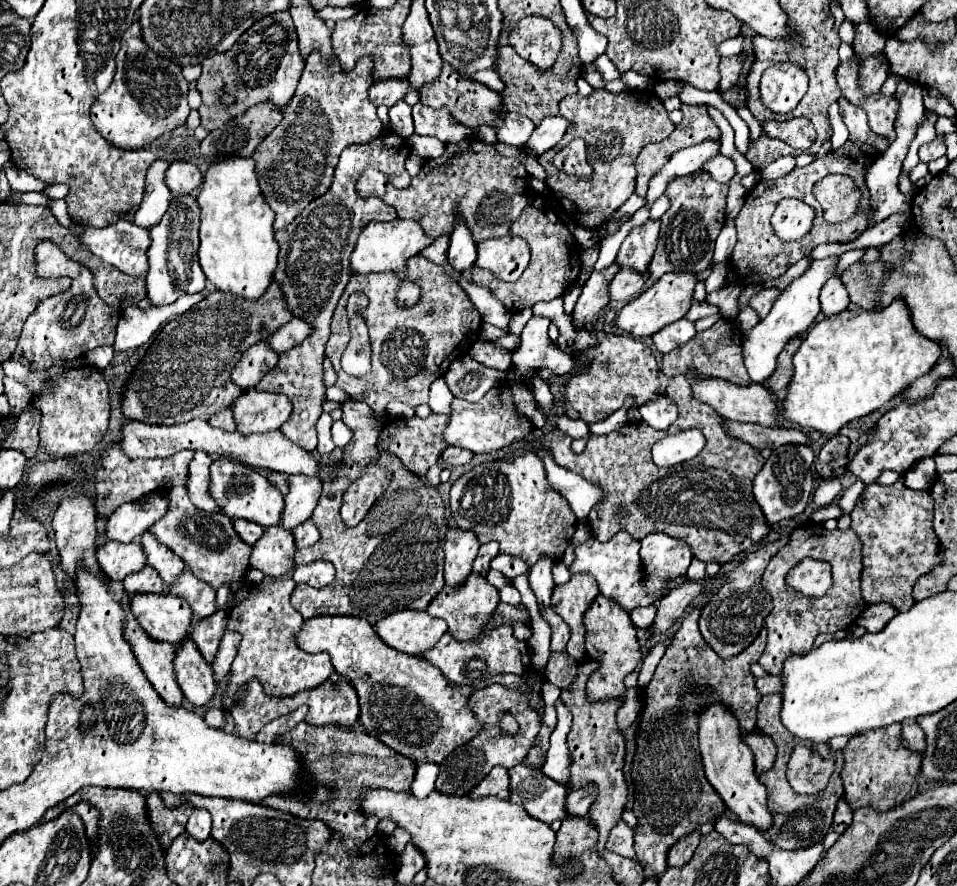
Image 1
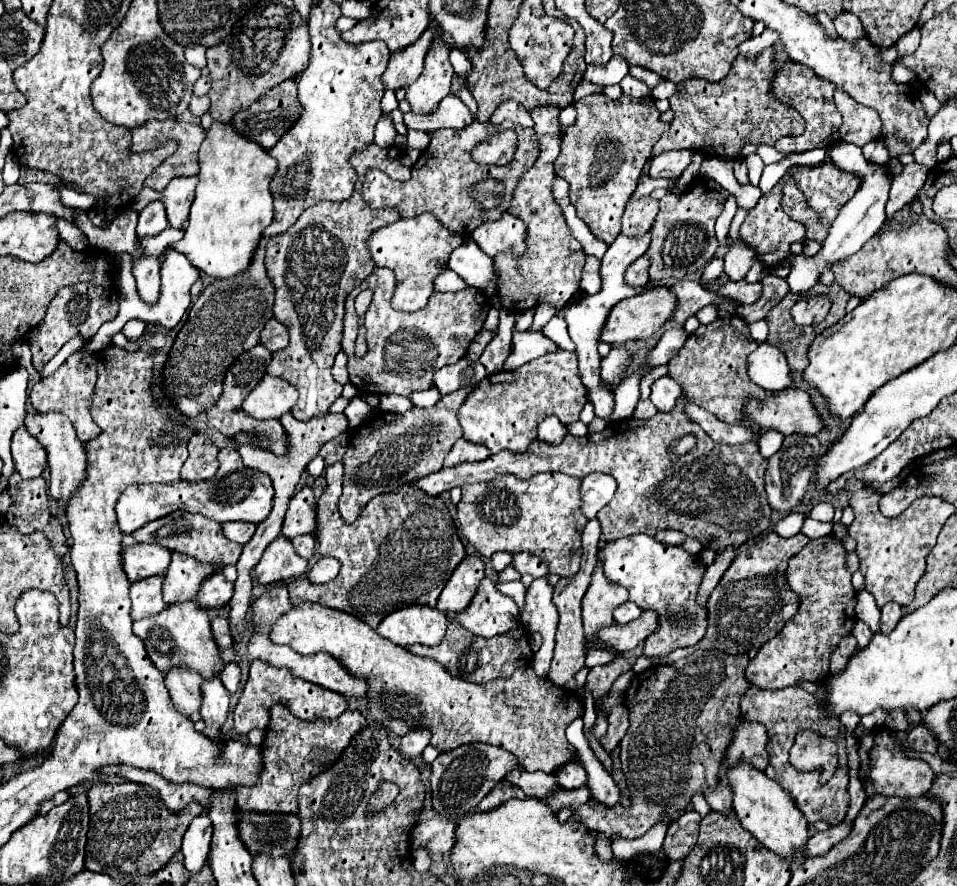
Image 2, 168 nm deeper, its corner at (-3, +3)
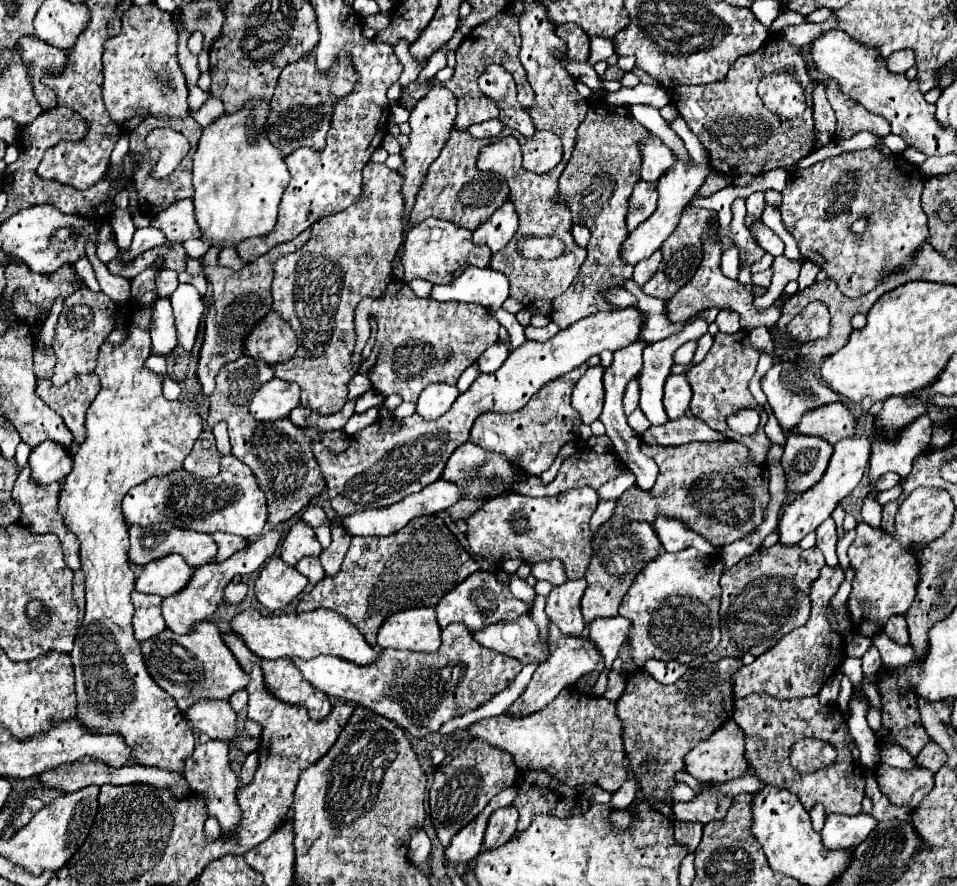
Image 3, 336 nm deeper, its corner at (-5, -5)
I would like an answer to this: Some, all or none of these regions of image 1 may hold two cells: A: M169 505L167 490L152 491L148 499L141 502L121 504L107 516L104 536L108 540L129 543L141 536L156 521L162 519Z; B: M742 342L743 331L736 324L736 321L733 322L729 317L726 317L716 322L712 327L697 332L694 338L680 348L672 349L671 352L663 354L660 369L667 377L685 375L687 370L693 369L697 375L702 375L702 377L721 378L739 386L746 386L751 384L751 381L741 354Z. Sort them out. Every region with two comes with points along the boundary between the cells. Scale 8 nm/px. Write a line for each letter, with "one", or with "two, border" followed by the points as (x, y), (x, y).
A: one
B: one

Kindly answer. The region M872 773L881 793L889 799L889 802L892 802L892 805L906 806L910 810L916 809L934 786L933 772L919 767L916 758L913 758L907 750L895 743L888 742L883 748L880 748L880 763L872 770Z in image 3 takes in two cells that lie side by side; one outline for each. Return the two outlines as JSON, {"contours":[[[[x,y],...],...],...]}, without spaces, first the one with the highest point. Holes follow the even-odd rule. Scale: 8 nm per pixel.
{"contours":[[[[890,742],[884,745],[883,748],[880,748],[880,762],[904,770],[911,770],[918,767],[916,758],[913,758],[913,756],[909,754],[907,750],[903,749],[903,747],[900,747],[900,745]]],[[[883,762],[872,770],[881,793],[892,805],[916,809],[934,786],[933,772],[915,767],[911,770],[898,769]]]]}

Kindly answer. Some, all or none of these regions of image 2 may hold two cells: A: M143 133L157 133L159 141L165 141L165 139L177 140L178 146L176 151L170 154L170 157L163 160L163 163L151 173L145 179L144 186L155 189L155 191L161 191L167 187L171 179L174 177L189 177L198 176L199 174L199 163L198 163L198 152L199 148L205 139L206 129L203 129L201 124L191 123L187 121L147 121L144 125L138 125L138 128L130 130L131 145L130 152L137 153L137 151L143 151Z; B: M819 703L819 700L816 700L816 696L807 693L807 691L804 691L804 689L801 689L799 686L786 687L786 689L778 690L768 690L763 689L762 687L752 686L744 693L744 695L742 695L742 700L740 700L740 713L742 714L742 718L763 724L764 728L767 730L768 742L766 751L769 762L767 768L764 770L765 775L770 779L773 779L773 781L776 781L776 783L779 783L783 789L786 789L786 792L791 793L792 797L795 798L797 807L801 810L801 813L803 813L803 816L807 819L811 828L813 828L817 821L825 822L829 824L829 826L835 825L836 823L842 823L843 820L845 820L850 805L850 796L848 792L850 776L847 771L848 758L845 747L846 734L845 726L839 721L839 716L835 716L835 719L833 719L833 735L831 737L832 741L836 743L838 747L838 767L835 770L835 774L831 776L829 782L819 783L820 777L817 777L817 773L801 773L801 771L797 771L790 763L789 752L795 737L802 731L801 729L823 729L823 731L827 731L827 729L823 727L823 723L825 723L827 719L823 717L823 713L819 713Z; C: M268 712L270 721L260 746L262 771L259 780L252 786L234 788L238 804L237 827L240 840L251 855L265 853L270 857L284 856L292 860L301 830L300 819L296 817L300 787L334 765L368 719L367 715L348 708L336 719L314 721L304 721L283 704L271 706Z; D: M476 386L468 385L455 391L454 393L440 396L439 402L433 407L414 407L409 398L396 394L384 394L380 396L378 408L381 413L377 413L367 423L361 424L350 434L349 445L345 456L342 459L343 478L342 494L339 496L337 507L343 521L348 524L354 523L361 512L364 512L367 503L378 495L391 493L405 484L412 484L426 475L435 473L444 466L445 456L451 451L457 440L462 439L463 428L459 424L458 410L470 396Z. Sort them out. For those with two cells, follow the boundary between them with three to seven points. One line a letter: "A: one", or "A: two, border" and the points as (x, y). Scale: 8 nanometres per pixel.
A: one
B: one
C: two, border (238, 811), (241, 810), (244, 813), (259, 811), (295, 814)
D: two, border (413, 407), (400, 413), (381, 412)

